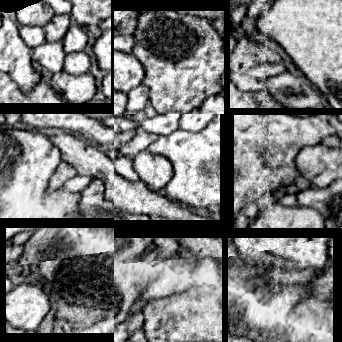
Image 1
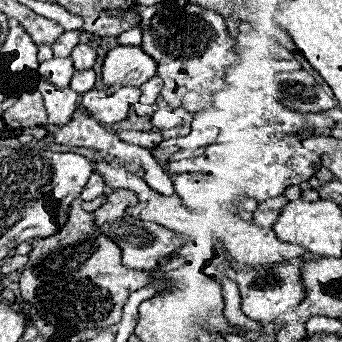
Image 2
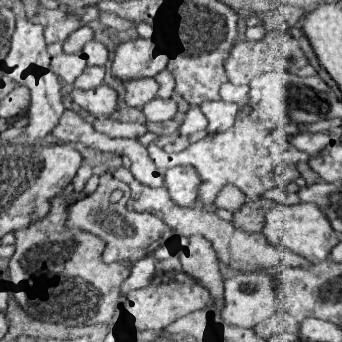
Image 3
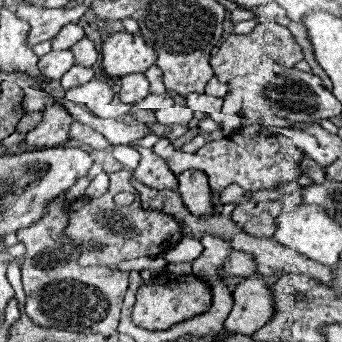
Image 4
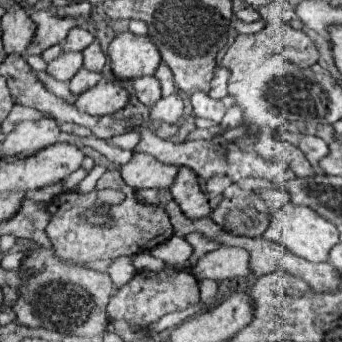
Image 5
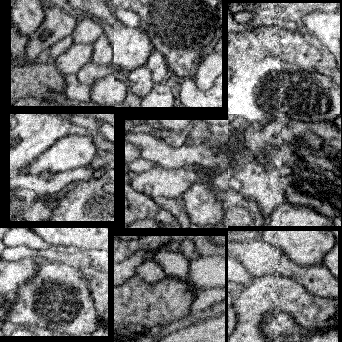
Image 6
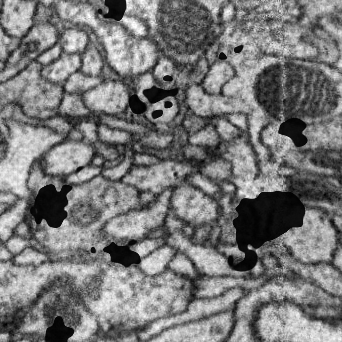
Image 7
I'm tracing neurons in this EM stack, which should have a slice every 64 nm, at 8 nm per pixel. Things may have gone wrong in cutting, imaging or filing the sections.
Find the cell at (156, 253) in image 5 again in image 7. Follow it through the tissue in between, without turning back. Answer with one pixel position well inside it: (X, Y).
(180, 264)

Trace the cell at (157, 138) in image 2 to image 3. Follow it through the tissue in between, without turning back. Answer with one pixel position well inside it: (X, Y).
(109, 127)

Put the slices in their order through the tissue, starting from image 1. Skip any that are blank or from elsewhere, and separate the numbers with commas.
1, 2, 3, 4, 5, 6, 7

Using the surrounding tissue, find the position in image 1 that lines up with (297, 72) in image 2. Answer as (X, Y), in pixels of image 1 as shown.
(289, 73)

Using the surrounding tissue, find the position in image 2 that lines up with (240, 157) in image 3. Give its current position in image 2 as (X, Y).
(249, 152)

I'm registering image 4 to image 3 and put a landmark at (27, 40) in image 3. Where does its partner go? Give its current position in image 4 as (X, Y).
(17, 37)

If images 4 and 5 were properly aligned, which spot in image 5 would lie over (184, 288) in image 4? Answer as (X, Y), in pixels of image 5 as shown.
(174, 285)

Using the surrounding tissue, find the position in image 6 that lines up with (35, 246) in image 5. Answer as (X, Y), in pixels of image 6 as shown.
(29, 240)

